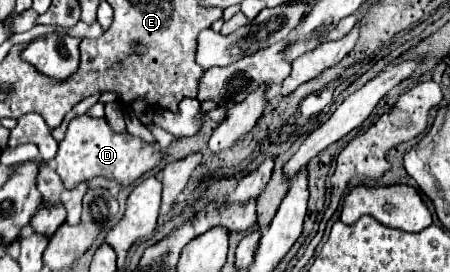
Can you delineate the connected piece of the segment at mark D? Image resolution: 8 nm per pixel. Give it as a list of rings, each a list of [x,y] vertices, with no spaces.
[[[88,114],[76,116],[66,132],[66,138],[58,146],[58,154],[54,158],[56,162],[56,172],[66,184],[66,188],[74,188],[82,180],[92,180],[96,176],[106,176],[118,180],[122,186],[132,184],[138,180],[142,174],[150,172],[152,168],[158,166],[162,160],[162,154],[158,148],[146,144],[144,140],[124,132],[124,134],[114,134],[108,126],[106,120],[90,118]]]

